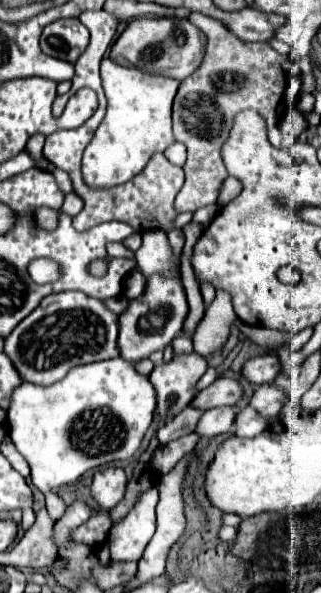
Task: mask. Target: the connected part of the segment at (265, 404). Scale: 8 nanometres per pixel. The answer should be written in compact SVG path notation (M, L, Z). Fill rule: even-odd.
M261 384L261 386L255 390L255 394L253 394L253 398L251 398L249 404L251 404L259 414L277 416L277 414L281 414L281 410L283 410L283 406L285 406L287 402L291 402L291 396L289 396L283 388L275 386L275 384Z

